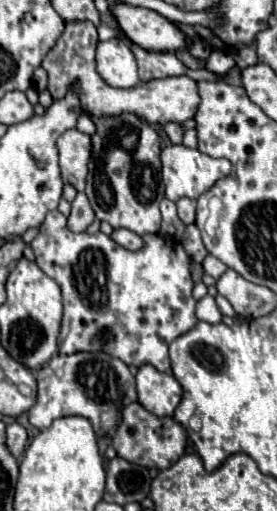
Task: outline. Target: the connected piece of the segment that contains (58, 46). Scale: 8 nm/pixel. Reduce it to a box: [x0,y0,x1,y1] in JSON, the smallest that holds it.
[42,22,200,124]

